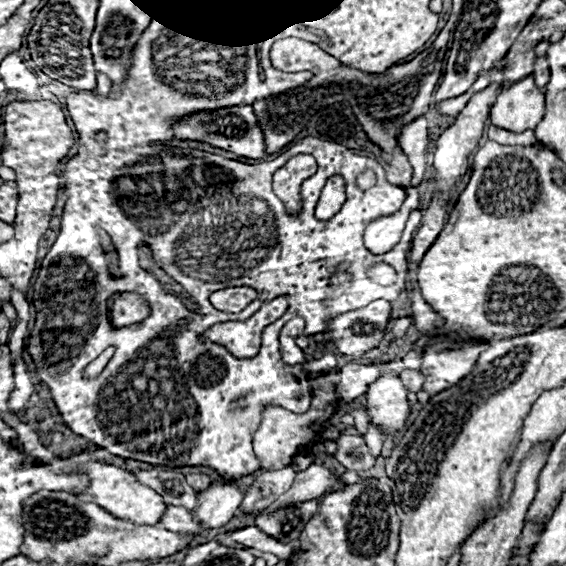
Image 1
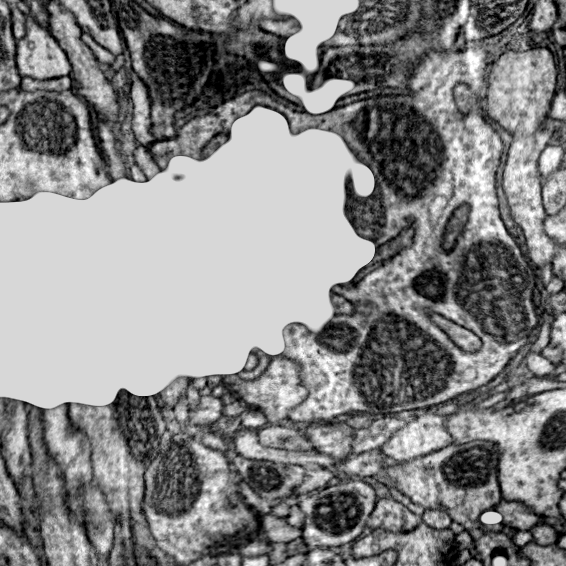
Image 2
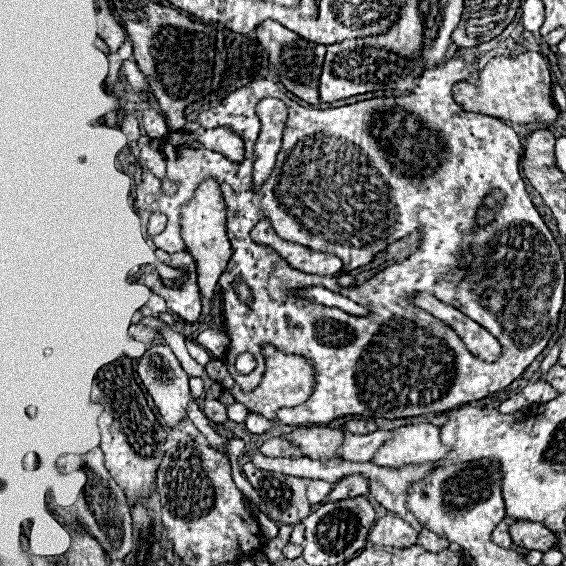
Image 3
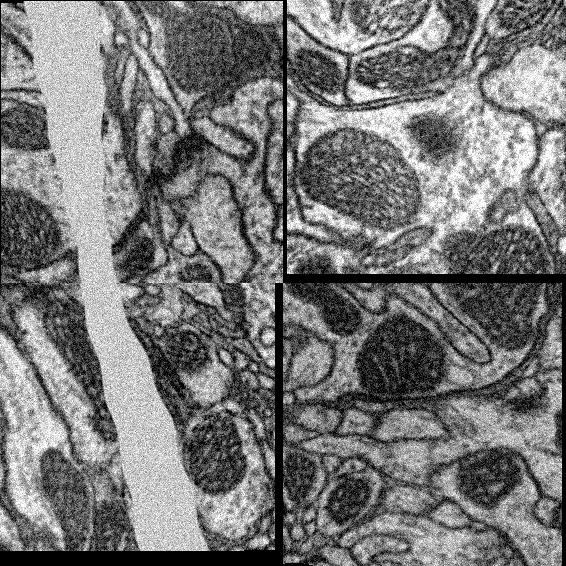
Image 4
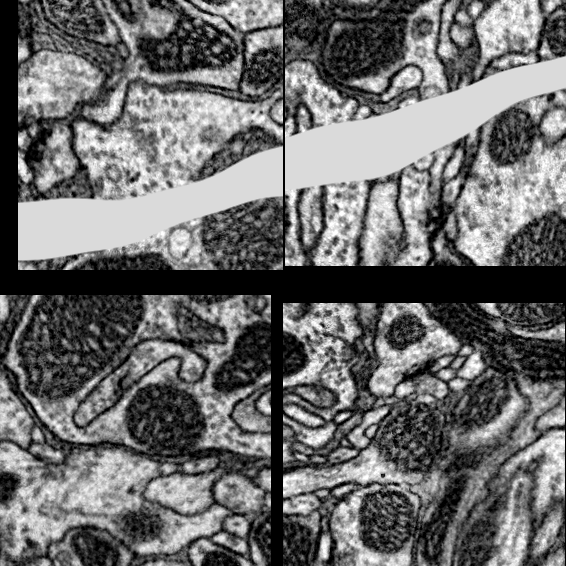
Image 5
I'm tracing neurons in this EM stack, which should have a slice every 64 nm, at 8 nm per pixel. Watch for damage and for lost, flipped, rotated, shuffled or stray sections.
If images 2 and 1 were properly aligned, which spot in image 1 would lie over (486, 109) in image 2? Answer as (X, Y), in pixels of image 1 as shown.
(74, 145)

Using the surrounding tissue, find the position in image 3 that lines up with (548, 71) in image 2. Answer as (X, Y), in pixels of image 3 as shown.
(541, 74)

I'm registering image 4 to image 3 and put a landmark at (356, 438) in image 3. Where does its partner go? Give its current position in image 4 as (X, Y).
(361, 417)

